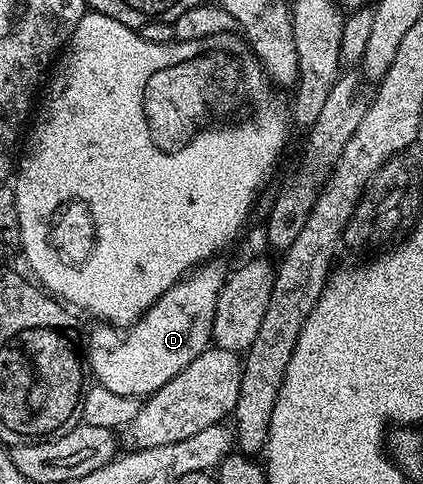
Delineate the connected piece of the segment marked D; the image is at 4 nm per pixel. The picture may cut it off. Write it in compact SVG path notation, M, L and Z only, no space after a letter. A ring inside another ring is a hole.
M205 261L199 267L192 268L183 279L178 280L170 289L166 289L166 293L162 293L162 297L158 297L158 301L154 301L154 305L150 305L127 330L123 331L112 325L96 325L100 327L92 331L92 340L88 343L92 352L86 355L86 359L90 364L91 374L92 371L96 374L95 382L99 386L110 389L110 393L147 397L154 394L162 385L166 385L166 381L173 379L182 369L186 369L186 365L190 365L194 357L208 350L220 290L224 288L224 280L230 274L229 268L226 269L216 262Z

